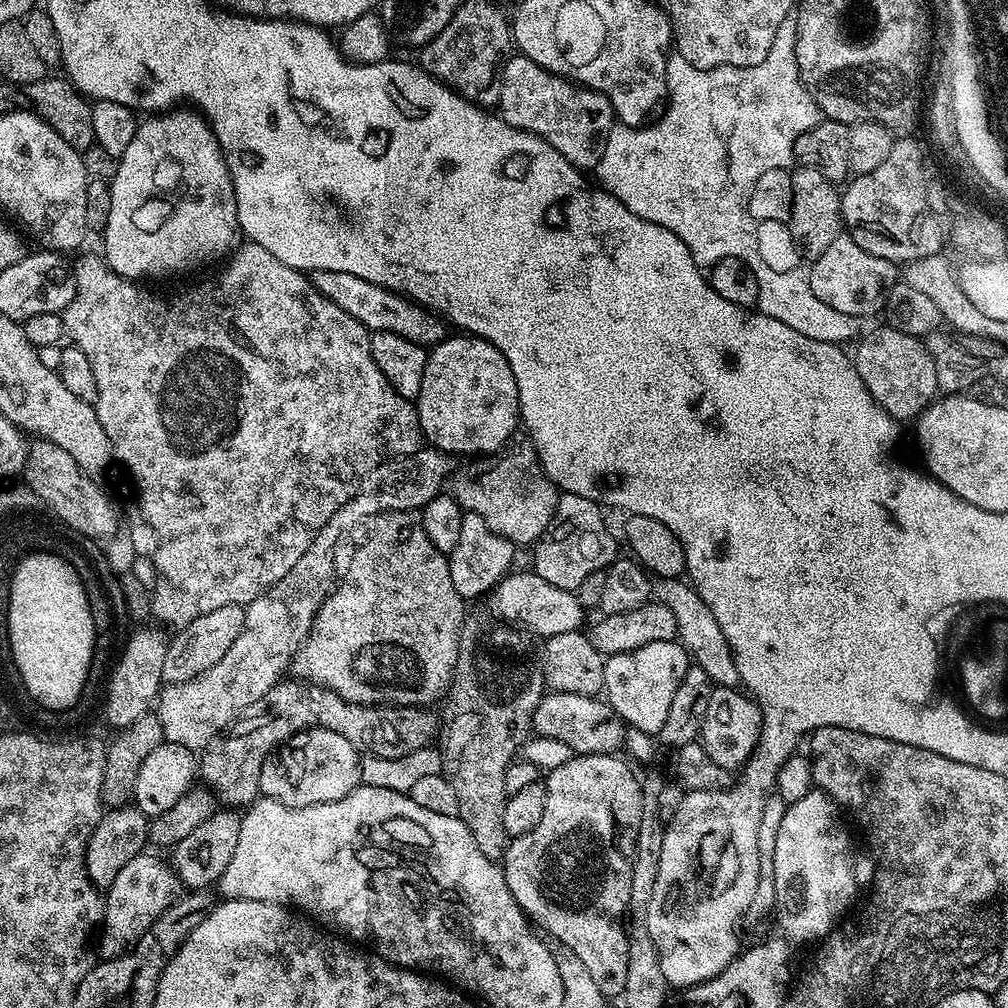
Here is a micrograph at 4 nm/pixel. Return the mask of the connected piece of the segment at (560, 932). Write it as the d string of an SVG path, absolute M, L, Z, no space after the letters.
M619 755L569 757L549 774L548 780L546 776L543 781L546 810L542 819L530 834L522 834L509 843L502 867L510 894L524 909L524 915L537 925L540 923L550 935L557 936L563 947L578 954L586 970L590 970L590 978L598 982L598 990L606 997L615 998L623 993L626 982L628 933L624 919L630 902L633 852L643 812L642 784L619 760Z

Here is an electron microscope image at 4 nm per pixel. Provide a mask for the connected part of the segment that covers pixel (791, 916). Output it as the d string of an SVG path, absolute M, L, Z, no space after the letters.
M813 790L798 798L798 802L785 807L782 826L778 826L778 842L774 842L772 871L776 891L774 921L776 920L776 928L782 935L793 936L800 944L806 943L807 940L823 941L831 937L832 927L835 926L840 912L846 911L856 896L856 879L868 882L874 876L873 857L860 856L856 860L855 854L852 853L852 840L848 837L847 830L840 825L836 812L838 813L837 805L825 792Z

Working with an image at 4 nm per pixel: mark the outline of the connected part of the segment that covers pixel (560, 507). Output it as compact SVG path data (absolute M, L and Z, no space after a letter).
M573 492L557 495L550 526L546 526L531 549L531 567L537 576L550 582L550 586L577 590L590 574L605 571L617 559L616 540L600 511L601 505L590 498L582 498Z

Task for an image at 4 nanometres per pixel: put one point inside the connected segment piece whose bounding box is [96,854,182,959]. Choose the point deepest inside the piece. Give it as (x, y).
(145, 887)

